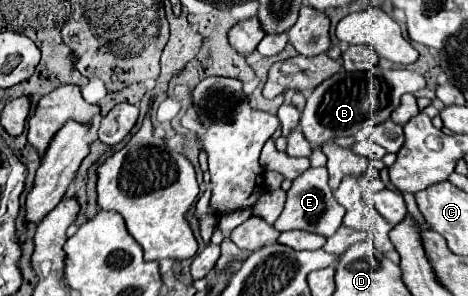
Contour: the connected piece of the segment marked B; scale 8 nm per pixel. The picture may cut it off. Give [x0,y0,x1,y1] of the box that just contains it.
[300,66,424,146]

